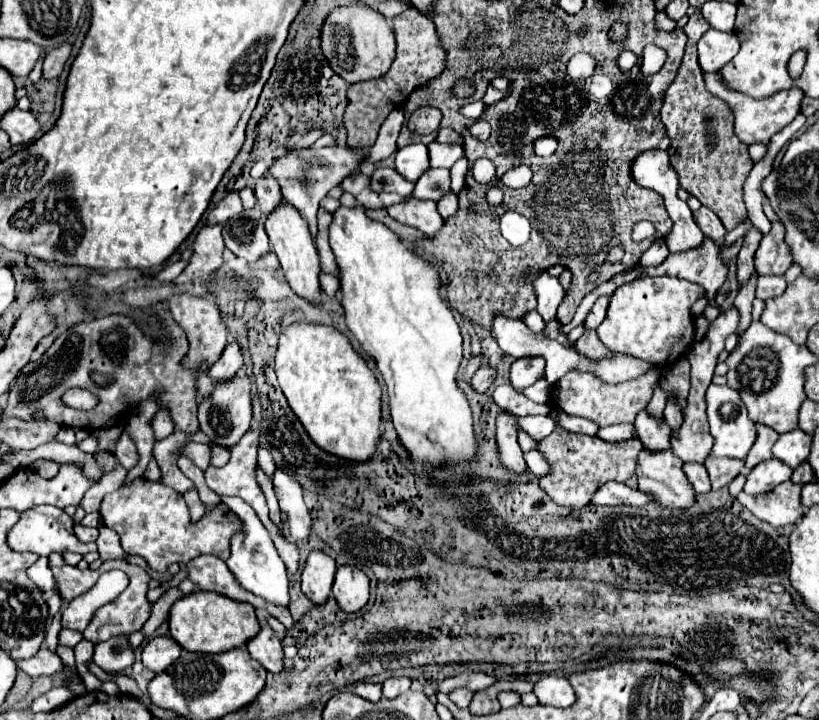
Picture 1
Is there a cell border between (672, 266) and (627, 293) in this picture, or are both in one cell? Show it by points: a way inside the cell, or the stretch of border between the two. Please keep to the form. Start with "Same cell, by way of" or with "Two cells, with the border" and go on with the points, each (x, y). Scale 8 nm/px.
Two cells, with the border (644, 276), (666, 275), (685, 278), (690, 282), (703, 286), (707, 290), (707, 297)

